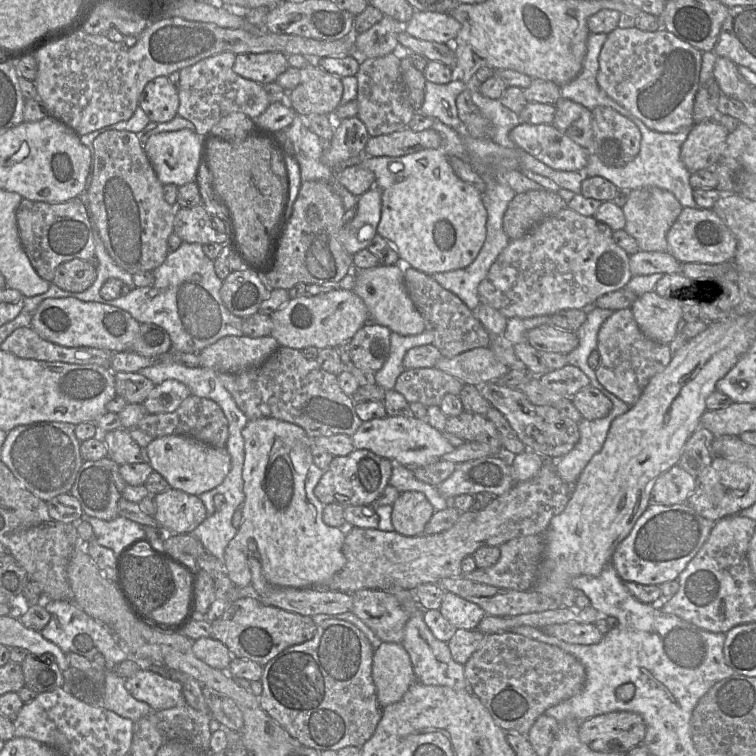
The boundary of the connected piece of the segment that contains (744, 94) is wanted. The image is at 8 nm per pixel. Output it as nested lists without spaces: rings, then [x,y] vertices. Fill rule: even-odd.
[[[717,58],[714,66],[714,79],[723,94],[750,102],[752,86],[738,71],[737,65],[730,59]]]

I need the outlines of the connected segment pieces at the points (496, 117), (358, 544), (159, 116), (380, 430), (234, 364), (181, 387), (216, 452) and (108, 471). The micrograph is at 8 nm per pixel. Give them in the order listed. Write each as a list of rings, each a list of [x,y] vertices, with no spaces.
[[[471,90],[469,94],[472,102],[493,126],[491,140],[505,148],[516,148],[516,144],[509,138],[509,132],[520,124],[518,114],[503,106],[499,100],[484,97],[479,90]]]
[[[545,459],[539,472],[530,480],[515,483],[506,493],[494,499],[480,511],[461,513],[457,522],[448,530],[438,534],[420,536],[405,536],[396,531],[382,531],[378,528],[350,527],[345,533],[343,554],[345,566],[329,581],[326,589],[353,594],[362,589],[380,589],[387,591],[403,588],[414,591],[421,584],[437,584],[444,578],[462,575],[461,562],[467,556],[482,546],[497,546],[520,536],[543,535],[551,519],[564,511],[575,484],[564,482],[558,475],[555,460]]]
[[[167,76],[149,81],[139,96],[139,106],[151,122],[164,123],[178,115],[178,89]]]
[[[389,416],[363,422],[351,436],[355,449],[367,449],[374,454],[391,460],[394,464],[416,468],[432,464],[444,454],[455,449],[445,434],[433,428],[428,422],[404,416]]]
[[[271,335],[251,338],[248,336],[225,336],[199,352],[200,365],[215,372],[236,373],[262,364],[280,347]]]
[[[168,379],[154,387],[143,405],[148,414],[173,412],[190,395],[190,390],[185,384]]]
[[[185,435],[154,438],[147,446],[152,469],[161,474],[171,488],[199,496],[225,479],[231,469],[231,458],[225,447],[217,448]]]
[[[109,456],[82,463],[69,493],[80,502],[85,515],[105,521],[118,516],[118,502],[127,485],[119,468]]]

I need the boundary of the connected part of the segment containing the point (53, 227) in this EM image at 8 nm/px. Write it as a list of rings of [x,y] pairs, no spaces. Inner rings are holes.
[[[79,197],[62,203],[46,203],[23,198],[16,210],[21,244],[37,274],[51,282],[56,268],[72,259],[92,260],[93,226],[88,209]]]

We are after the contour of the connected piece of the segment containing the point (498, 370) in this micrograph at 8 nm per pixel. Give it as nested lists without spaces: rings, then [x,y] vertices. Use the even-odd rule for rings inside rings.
[[[490,347],[474,348],[452,358],[442,356],[434,367],[463,384],[476,387],[490,380],[498,380],[509,371]]]

